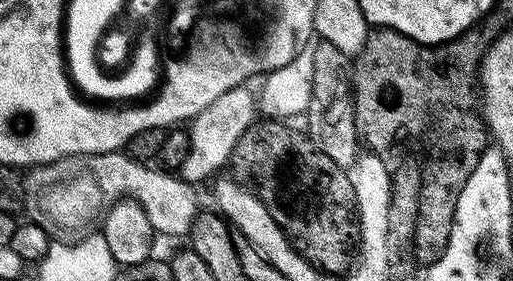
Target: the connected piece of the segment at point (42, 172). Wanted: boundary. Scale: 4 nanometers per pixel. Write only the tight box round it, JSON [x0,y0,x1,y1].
[20,153,198,245]

